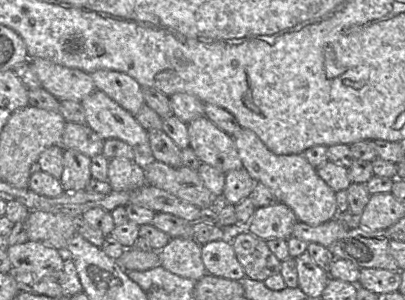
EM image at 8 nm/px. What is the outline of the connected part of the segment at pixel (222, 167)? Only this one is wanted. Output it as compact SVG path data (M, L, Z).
M206 116L187 123L189 147L202 163L223 173L243 167L231 135L216 126Z

